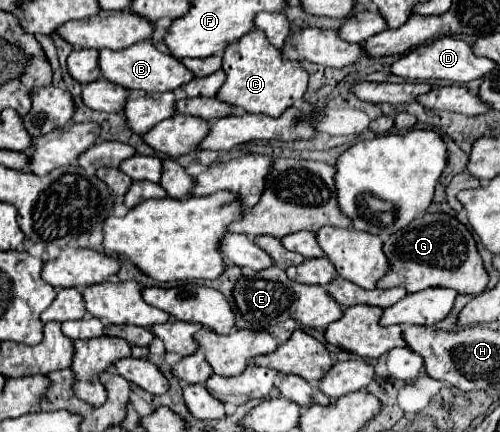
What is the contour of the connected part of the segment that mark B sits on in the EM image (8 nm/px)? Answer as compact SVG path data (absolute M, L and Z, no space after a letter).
M150 40L146 42L136 42L130 48L124 50L100 50L98 56L98 66L100 66L100 74L104 80L124 86L126 90L144 90L144 92L172 92L184 84L188 84L194 76L188 68L184 68L184 64L176 58L172 58L170 54L158 52L154 48L154 44Z

